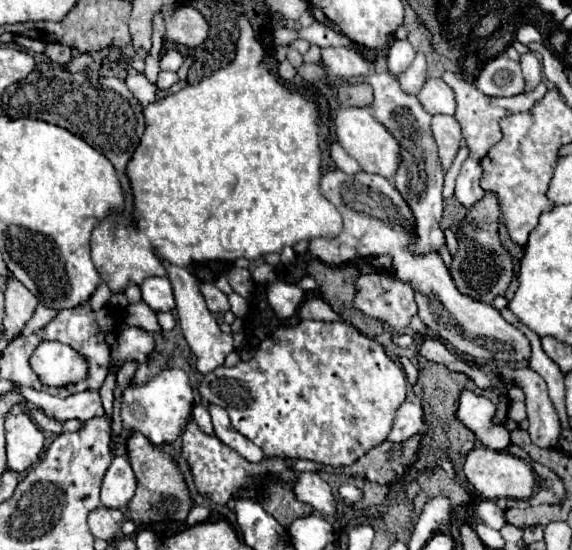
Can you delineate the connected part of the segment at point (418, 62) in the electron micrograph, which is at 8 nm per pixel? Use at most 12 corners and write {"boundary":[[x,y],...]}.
{"boundary":[[425,56],[399,76],[403,92],[417,94],[425,82]]}

